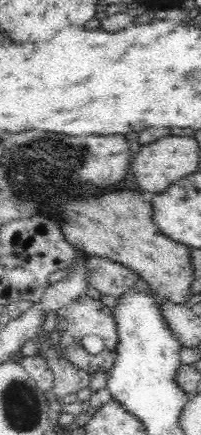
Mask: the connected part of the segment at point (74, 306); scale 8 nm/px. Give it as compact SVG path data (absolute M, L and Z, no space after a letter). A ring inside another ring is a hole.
M86 293L80 294L57 310L58 323L56 324L57 343L60 346L60 350L63 350L65 357L75 365L75 367L83 369L85 372L92 374L97 368L103 368L105 371L109 371L113 366L116 357L118 336L116 331L116 320L112 317L112 310L109 306L101 303L99 299L87 296ZM94 335L99 336L103 340L103 350L96 354L90 354L81 345L82 338L85 336Z

